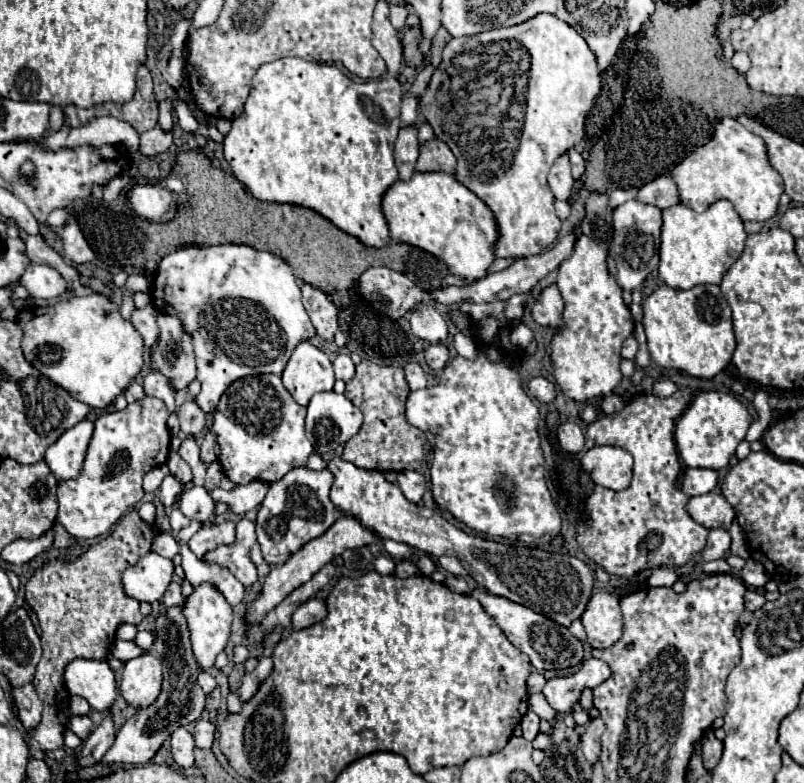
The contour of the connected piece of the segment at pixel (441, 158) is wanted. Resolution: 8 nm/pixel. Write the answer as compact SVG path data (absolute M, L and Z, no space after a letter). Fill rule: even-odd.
M432 139L420 147L420 157L416 163L416 171L444 171L454 173L456 169L456 157L452 151L438 139Z

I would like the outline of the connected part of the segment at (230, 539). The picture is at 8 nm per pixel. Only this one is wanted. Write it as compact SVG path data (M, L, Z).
M218 521L212 525L204 525L190 541L192 553L200 559L206 551L216 549L218 545L230 545L234 543L234 523L230 521Z

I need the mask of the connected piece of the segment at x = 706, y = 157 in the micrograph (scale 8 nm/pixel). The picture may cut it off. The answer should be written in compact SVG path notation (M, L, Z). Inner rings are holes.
M732 117L720 119L712 139L694 149L690 157L684 157L672 169L670 177L678 187L682 205L702 213L714 201L728 199L744 221L766 221L774 217L780 195L784 193L784 181L768 161L766 143Z

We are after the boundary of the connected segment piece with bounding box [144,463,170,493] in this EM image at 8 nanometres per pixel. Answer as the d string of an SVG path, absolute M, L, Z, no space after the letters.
M166 463L160 465L160 467L150 469L150 471L146 473L146 477L144 477L144 491L146 491L146 493L154 493L154 491L160 487L162 479L164 479L168 473L170 473L170 469L168 469Z

